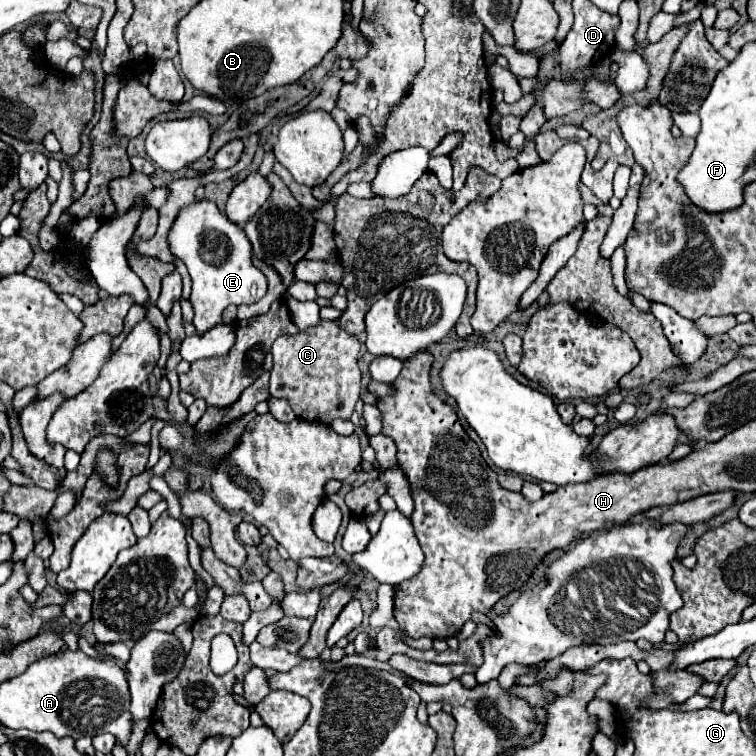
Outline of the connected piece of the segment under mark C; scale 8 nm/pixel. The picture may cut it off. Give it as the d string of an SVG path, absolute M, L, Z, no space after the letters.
M320 319L314 327L308 327L302 333L278 337L272 345L274 367L270 371L270 385L268 385L270 397L290 401L290 407L296 413L296 417L304 419L304 421L328 425L336 417L350 419L350 415L354 413L354 405L360 397L360 379L362 379L362 373L358 367L360 349L362 349L362 345L360 345L358 337L340 329L340 325L336 321Z

